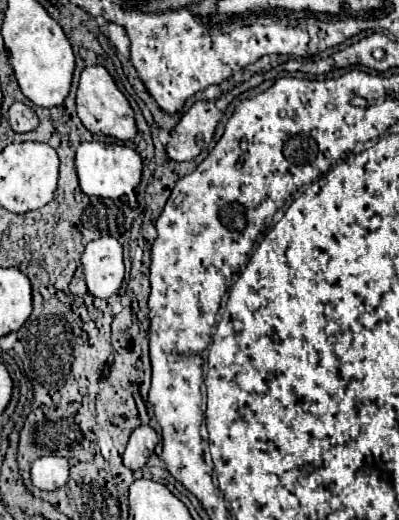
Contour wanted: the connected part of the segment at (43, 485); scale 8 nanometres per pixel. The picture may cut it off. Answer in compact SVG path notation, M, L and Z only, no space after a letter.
M42 456L32 464L32 482L40 490L58 490L68 482L70 464L62 456Z

